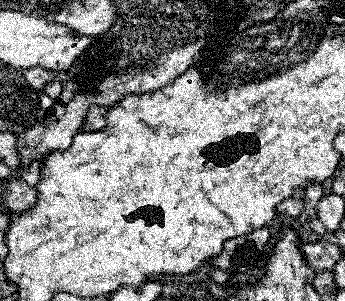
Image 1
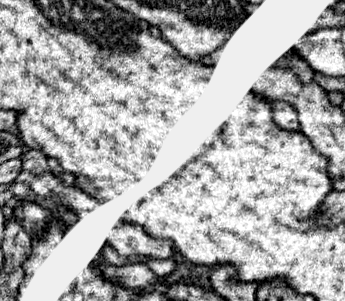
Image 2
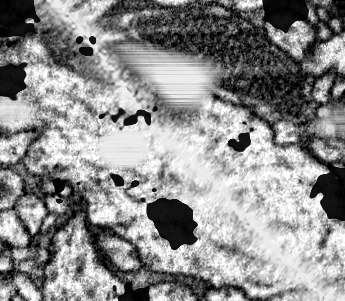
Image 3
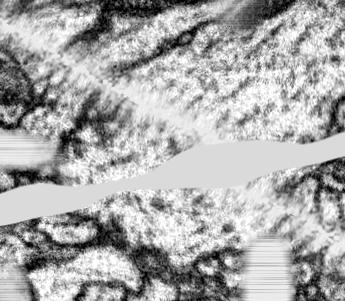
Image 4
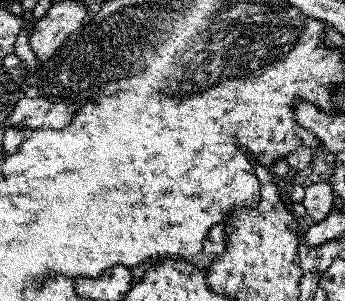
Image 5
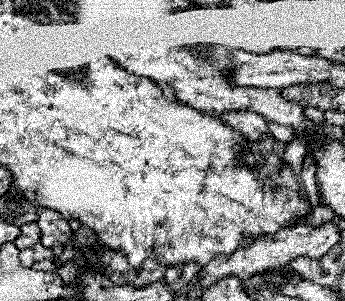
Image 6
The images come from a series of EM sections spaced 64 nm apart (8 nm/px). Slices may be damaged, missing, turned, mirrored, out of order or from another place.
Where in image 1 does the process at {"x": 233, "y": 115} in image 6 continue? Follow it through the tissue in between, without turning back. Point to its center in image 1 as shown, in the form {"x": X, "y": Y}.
{"x": 96, "y": 120}

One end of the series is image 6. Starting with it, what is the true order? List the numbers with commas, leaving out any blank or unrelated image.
6, 4, 2, 1, 3, 5

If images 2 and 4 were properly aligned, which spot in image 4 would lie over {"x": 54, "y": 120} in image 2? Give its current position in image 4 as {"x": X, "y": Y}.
{"x": 288, "y": 116}

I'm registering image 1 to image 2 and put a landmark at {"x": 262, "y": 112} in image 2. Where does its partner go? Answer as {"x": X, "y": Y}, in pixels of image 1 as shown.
{"x": 121, "y": 115}

